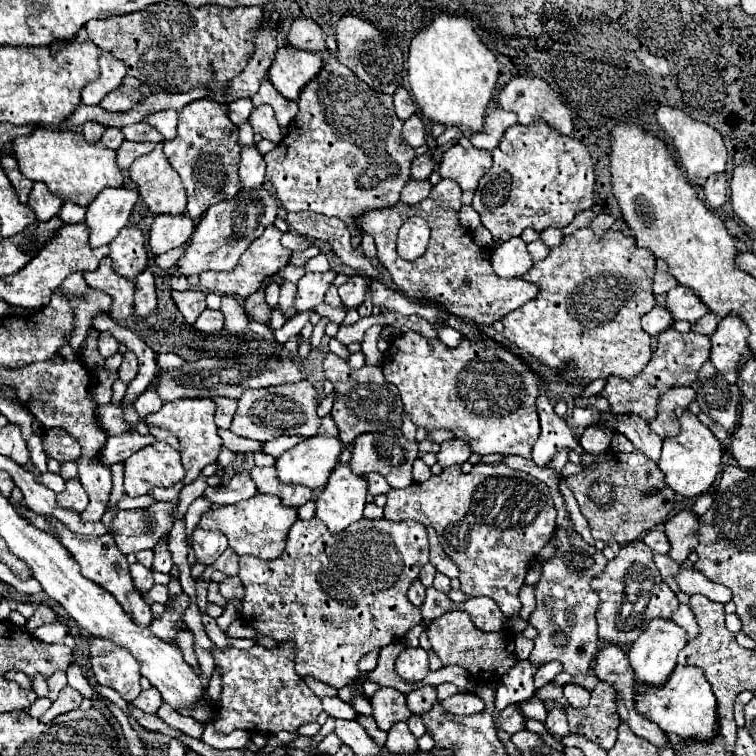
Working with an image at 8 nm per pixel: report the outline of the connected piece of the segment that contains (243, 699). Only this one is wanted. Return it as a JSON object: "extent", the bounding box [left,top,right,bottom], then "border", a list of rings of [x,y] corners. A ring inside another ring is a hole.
{"extent":[211,640,323,734],"border":[[[293,640],[279,642],[275,648],[265,646],[251,646],[249,650],[239,648],[211,648],[215,658],[215,666],[221,670],[223,690],[217,702],[217,718],[213,726],[217,732],[233,732],[233,730],[247,730],[251,734],[275,734],[281,730],[297,732],[299,726],[307,722],[315,722],[321,714],[323,706],[317,696],[313,696],[311,688],[303,682],[301,676],[293,670],[295,660],[295,644]]]}

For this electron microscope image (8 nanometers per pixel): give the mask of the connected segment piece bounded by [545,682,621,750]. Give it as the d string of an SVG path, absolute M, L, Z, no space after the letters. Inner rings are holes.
M597 682L591 692L591 704L587 708L579 710L573 706L563 706L555 700L547 700L545 706L547 710L565 710L571 724L571 734L579 734L605 750L613 748L621 718L617 716L617 690L611 684Z

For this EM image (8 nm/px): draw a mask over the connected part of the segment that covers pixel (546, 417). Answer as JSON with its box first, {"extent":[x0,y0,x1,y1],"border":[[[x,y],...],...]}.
{"extent":[533,386,577,468],"border":[[[541,386],[541,396],[537,398],[537,412],[541,420],[541,434],[533,446],[533,462],[539,468],[545,468],[557,456],[557,452],[561,452],[561,448],[571,448],[571,444],[577,444],[577,440],[573,438],[567,422],[553,412],[545,386]]]}

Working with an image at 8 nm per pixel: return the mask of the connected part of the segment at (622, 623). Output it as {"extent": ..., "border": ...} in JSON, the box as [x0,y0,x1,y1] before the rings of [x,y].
{"extent":[591,540,681,644],"border":[[[635,540],[623,546],[613,560],[609,560],[605,572],[591,582],[591,588],[597,590],[601,602],[597,610],[599,638],[607,644],[633,644],[637,636],[645,630],[645,624],[653,618],[671,618],[673,612],[681,606],[677,596],[667,588],[653,564],[653,550],[641,540]]]}

